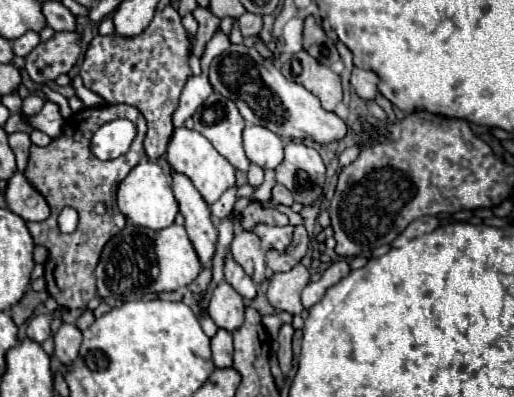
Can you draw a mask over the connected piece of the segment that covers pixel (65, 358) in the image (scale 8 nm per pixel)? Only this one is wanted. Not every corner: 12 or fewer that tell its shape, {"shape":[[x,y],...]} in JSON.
{"shape":[[63,323],[55,333],[55,355],[69,369],[79,355],[81,331]]}

